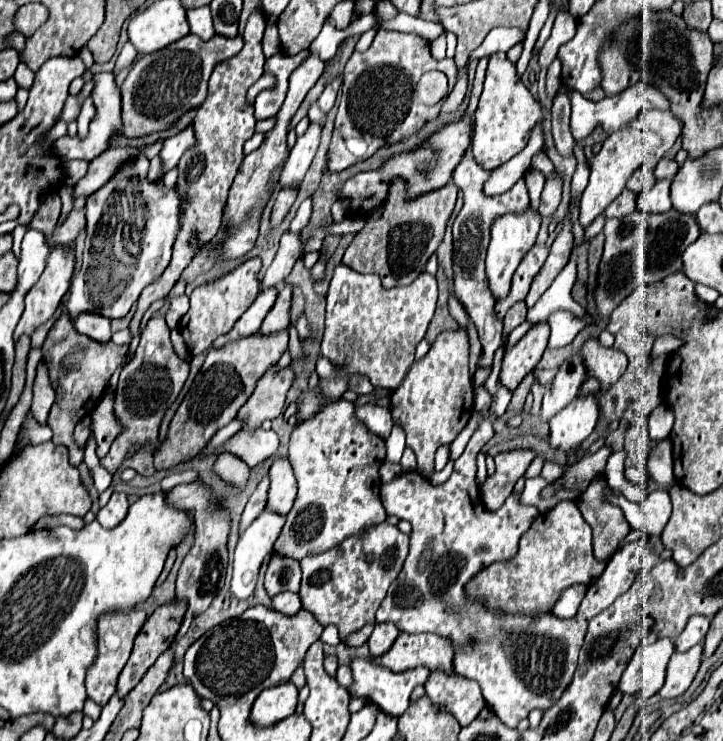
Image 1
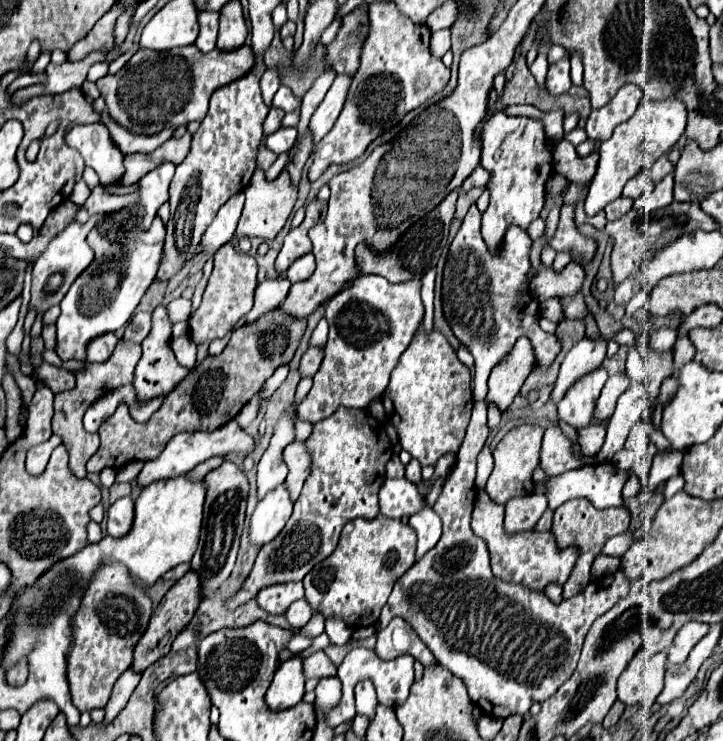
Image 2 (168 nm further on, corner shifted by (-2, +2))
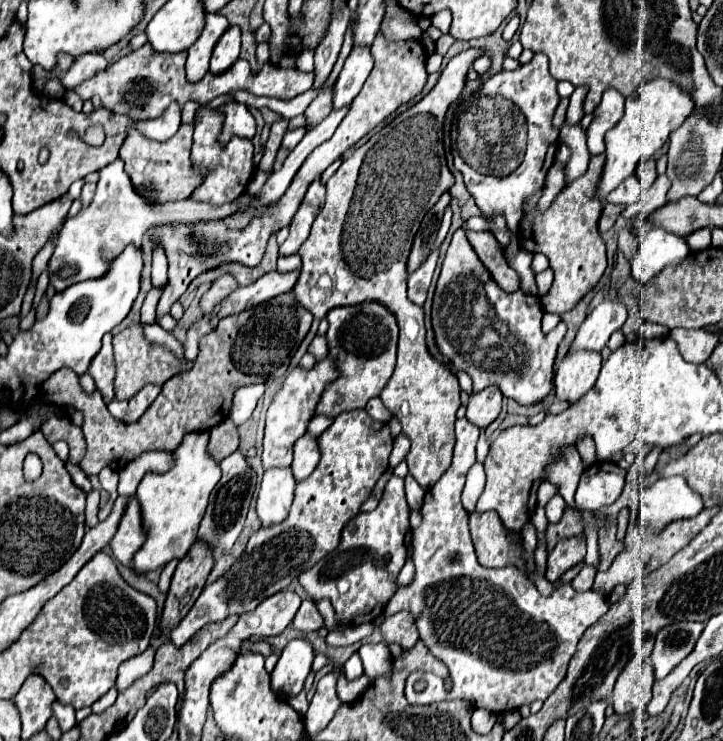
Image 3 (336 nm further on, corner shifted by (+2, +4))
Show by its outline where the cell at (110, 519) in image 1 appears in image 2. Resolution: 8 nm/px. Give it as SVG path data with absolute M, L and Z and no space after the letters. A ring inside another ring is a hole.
M130 497L118 499L108 509L108 535L110 537L124 537L134 523L134 501Z

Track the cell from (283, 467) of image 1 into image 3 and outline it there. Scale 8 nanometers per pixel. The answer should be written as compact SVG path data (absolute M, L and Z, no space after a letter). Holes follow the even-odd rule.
M302 435L296 443L294 443L294 461L292 461L292 473L296 483L304 481L318 465L320 459L320 451L318 451L318 443L316 437L312 435Z

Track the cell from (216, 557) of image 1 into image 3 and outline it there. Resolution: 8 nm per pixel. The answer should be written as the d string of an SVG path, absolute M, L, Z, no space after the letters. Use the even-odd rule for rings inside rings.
M234 451L232 455L228 455L220 463L220 467L222 467L222 479L210 493L210 503L208 503L206 515L200 523L200 529L198 529L198 541L208 545L216 557L228 553L232 549L234 541L238 539L238 535L242 533L248 505L250 505L254 485L256 485L256 473L254 473L254 469L248 467L248 463L244 461L244 455L240 451Z

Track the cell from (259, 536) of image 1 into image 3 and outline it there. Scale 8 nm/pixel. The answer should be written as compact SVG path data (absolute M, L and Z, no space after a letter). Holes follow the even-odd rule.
M268 469L262 477L256 515L262 527L272 527L288 517L294 499L294 477L290 469Z

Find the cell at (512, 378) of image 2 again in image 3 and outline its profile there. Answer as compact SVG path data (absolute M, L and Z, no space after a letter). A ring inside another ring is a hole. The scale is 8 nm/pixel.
M490 385L484 391L472 395L466 411L468 421L472 421L480 429L488 427L500 415L502 401L504 401L504 395L498 389L498 385Z

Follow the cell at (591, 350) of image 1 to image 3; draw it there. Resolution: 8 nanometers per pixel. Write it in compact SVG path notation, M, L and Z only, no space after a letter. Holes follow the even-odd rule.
M604 153L594 155L590 159L588 171L574 179L550 205L548 211L536 213L536 209L528 211L522 227L520 227L520 239L526 243L526 249L534 253L544 253L550 259L550 267L554 269L554 283L550 291L540 301L542 309L548 313L562 315L570 311L602 277L606 269L606 247L600 239L598 231L598 219L602 211L602 203L594 199L596 181L600 177L600 169L604 167ZM524 233L524 237L522 237Z

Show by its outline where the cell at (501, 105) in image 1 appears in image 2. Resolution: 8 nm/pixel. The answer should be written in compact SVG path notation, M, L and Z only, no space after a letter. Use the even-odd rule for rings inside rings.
M476 167L474 173L472 173L464 183L462 183L462 191L468 193L468 191L474 189L474 187L484 187L484 185L488 183L488 177L490 177L490 175L488 175L482 167Z

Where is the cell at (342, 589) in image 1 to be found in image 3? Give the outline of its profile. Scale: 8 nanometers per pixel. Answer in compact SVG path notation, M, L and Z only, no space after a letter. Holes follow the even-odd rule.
M392 475L378 507L370 513L360 513L342 529L340 545L320 559L312 569L298 577L298 583L312 601L330 599L338 621L348 625L376 621L396 591L396 579L406 563L412 543L412 529L408 523L410 507L404 495L404 479Z

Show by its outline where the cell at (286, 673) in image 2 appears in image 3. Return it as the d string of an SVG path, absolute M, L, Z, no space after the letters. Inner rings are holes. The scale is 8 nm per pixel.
M296 639L288 643L270 675L272 691L282 699L296 697L302 691L304 681L310 673L312 659L314 659L314 653L308 641Z

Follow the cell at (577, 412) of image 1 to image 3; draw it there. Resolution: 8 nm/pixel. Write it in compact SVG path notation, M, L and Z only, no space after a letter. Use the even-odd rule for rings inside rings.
M568 353L556 371L556 397L578 403L594 387L600 363L600 353Z

